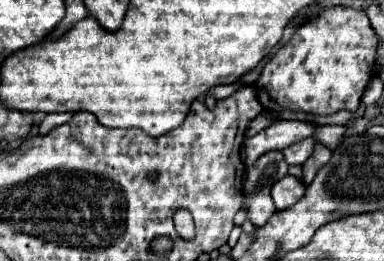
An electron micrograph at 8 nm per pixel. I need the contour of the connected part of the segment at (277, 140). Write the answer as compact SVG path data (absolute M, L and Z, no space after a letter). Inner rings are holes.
M306 120L274 122L266 130L262 130L260 134L246 138L246 142L244 142L246 166L252 166L256 162L256 158L268 150L284 150L286 146L290 146L294 142L300 142L308 136L314 136L316 128L318 126L314 122L306 122Z

